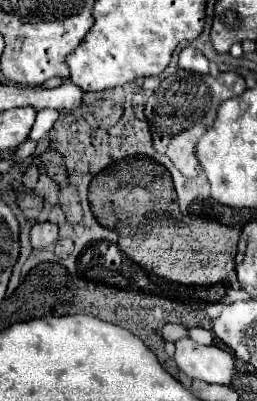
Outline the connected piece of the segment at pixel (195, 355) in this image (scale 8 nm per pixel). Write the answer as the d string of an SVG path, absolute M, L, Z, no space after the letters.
M188 337L178 339L174 345L174 361L182 373L206 383L230 385L234 377L234 359L230 351L218 349L214 345L204 347Z

